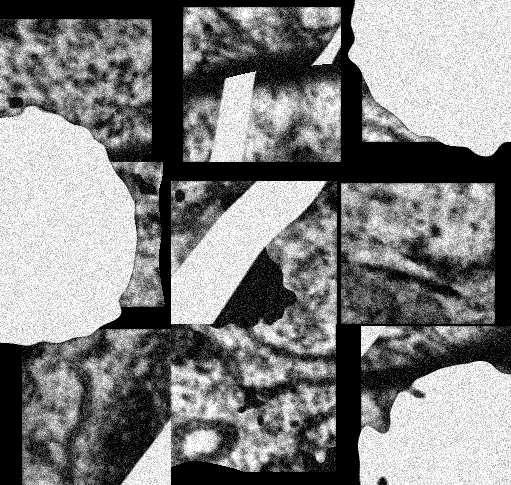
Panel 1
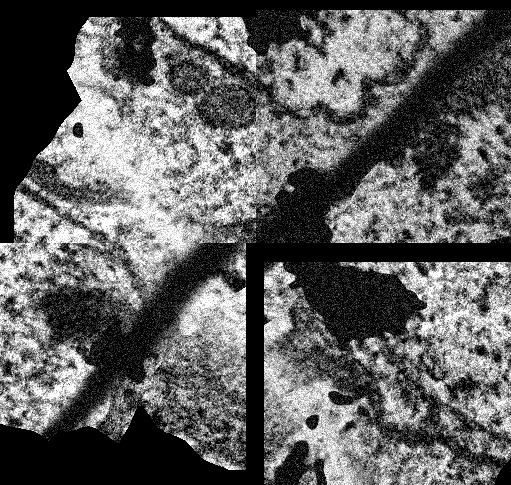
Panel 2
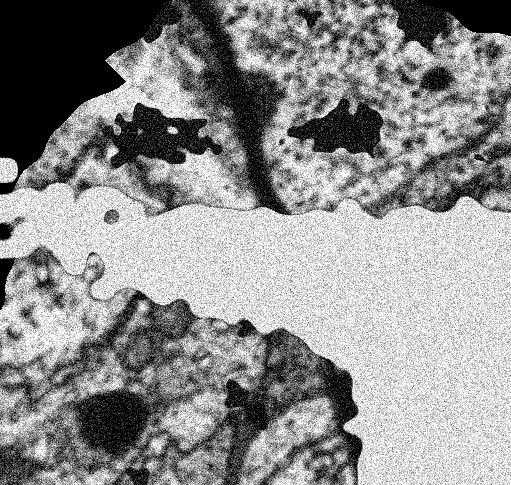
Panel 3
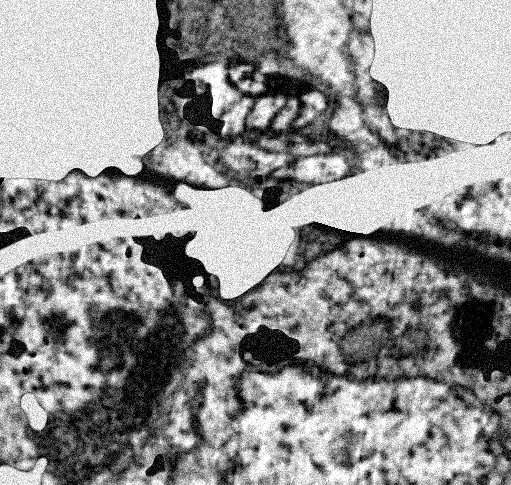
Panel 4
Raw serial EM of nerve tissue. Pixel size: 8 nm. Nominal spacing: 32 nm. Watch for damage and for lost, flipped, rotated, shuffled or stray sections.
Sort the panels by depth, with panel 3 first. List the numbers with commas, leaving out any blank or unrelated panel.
3, 1, 4, 2

